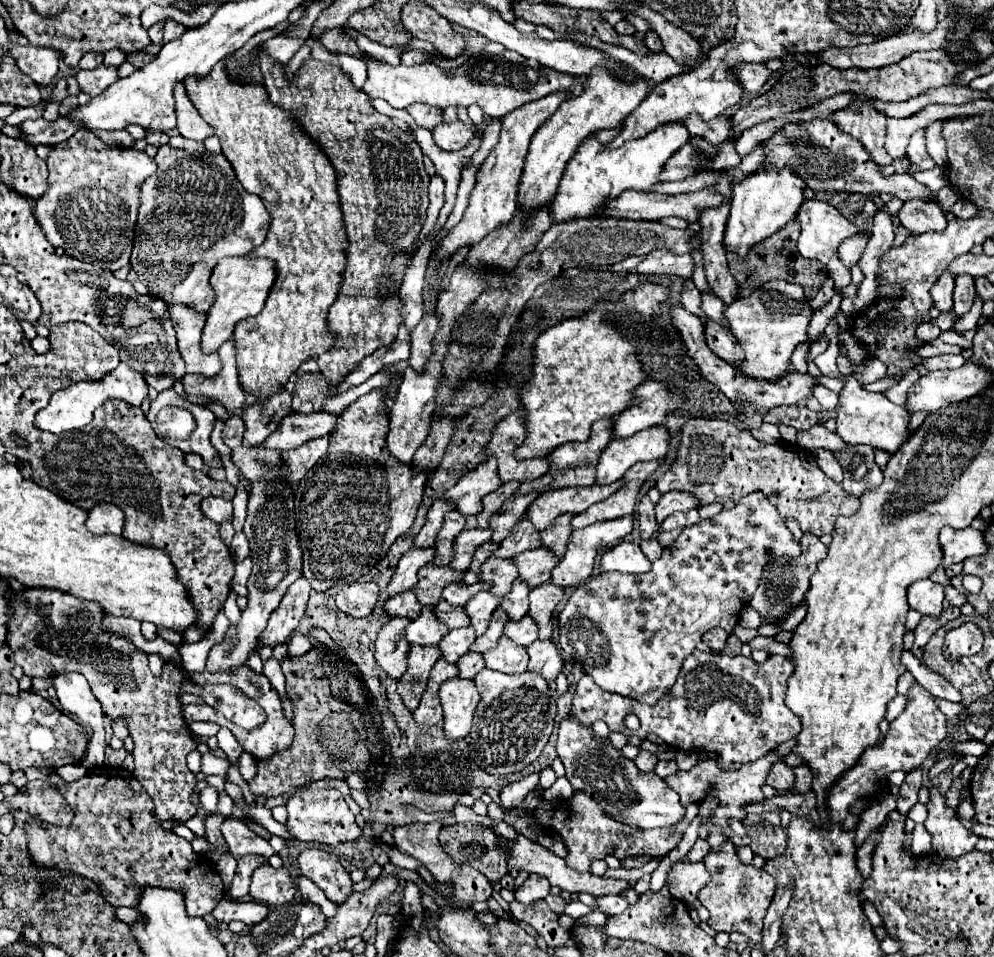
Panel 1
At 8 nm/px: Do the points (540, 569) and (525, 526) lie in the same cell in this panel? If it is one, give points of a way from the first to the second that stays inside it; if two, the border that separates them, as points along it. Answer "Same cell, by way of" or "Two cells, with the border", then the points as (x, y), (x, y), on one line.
Two cells, with the border (515, 558), (521, 555), (522, 552), (537, 550), (538, 548), (542, 547)

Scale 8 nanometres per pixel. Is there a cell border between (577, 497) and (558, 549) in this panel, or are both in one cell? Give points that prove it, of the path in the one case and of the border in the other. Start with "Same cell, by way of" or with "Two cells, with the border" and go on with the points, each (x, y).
Two cells, with the border (540, 531), (549, 528), (550, 524), (553, 524), (554, 520), (557, 520), (562, 514), (570, 513), (575, 515)

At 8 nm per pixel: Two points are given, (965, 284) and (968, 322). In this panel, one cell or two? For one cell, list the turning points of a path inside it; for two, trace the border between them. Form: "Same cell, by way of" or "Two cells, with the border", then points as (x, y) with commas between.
Two cells, with the border (959, 316), (966, 315), (973, 308), (974, 302), (977, 300), (977, 297)

